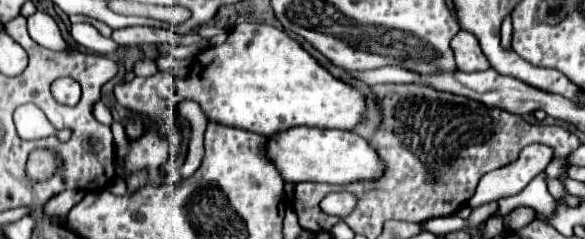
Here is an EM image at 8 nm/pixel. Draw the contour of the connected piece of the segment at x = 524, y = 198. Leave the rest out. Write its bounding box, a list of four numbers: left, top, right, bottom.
[500,172,556,218]

